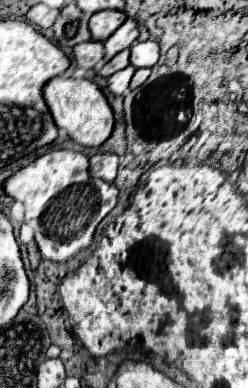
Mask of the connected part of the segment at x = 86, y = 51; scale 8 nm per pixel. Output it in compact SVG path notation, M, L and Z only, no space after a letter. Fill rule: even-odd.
M88 40L74 46L74 58L78 62L78 68L92 70L102 58L104 58L104 44L96 40Z

